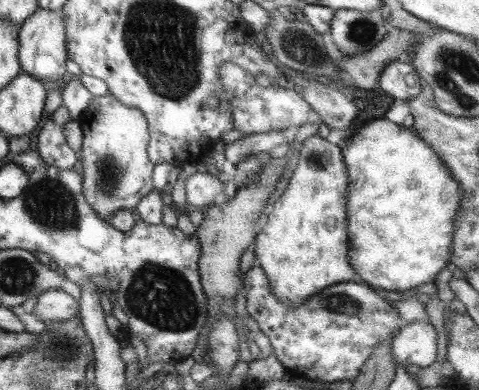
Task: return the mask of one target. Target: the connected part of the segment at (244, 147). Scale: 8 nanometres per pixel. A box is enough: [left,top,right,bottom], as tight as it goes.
[224,131,286,165]

